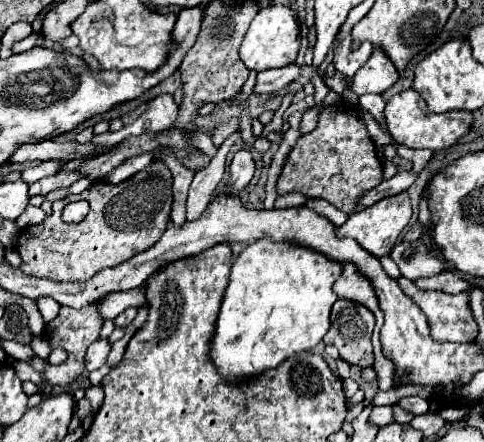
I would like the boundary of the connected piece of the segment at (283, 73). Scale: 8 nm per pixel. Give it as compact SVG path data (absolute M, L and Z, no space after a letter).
M287 65L281 69L269 69L269 71L259 71L257 73L257 83L255 83L255 93L275 93L283 87L287 87L291 81L295 81L299 75L297 65Z

